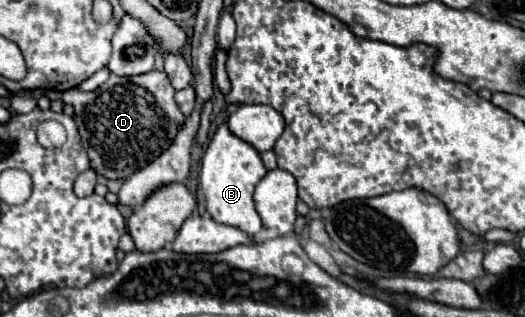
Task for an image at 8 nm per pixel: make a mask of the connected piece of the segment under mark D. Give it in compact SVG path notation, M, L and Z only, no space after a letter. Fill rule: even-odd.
M153 70L139 76L115 76L111 74L105 84L95 92L71 90L31 90L31 96L39 100L47 96L51 102L61 100L75 108L75 124L81 134L83 148L91 160L91 168L105 178L129 178L139 168L145 168L153 158L169 148L177 136L185 116L173 100L173 86L165 72Z

